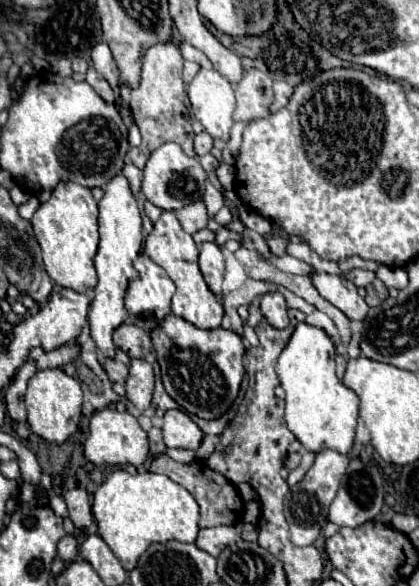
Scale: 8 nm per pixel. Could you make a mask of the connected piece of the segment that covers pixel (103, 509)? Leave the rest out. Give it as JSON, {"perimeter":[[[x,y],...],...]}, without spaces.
{"perimeter":[[[144,465],[136,474],[114,470],[108,480],[94,492],[92,512],[98,534],[116,554],[126,570],[132,570],[140,554],[154,542],[194,542],[198,538],[198,502],[194,496],[164,474],[154,474]]]}

